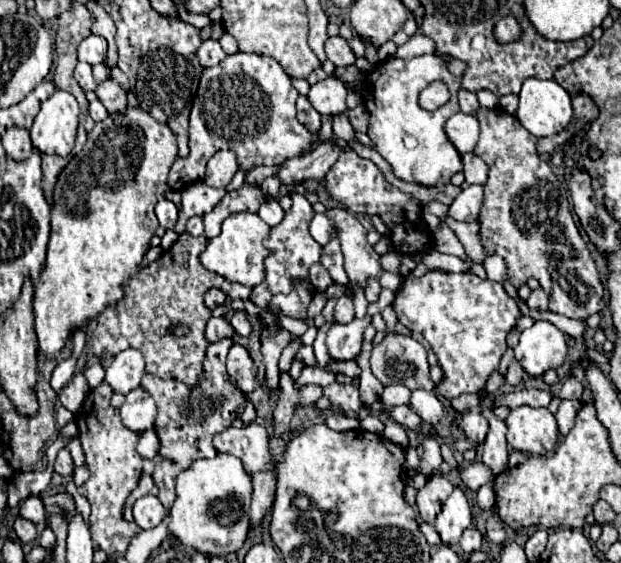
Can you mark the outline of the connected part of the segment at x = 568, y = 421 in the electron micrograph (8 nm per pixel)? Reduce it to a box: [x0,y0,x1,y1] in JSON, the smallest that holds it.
[555,399,583,435]

